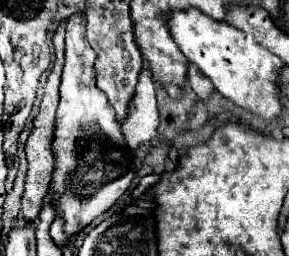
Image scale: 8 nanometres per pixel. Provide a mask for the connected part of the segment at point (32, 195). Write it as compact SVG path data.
M62 21L58 25L58 33L54 35L54 49L56 49L56 61L54 67L48 75L46 87L44 87L44 97L42 97L42 105L40 111L34 119L34 127L30 131L30 137L26 141L26 159L28 159L28 173L26 173L26 189L22 195L22 217L26 217L28 221L34 221L38 217L40 205L44 201L44 197L48 195L50 189L50 181L52 181L52 173L54 173L54 151L52 151L52 143L54 143L54 125L56 125L56 107L58 107L58 85L60 85L60 71L64 65L64 27L66 21Z

